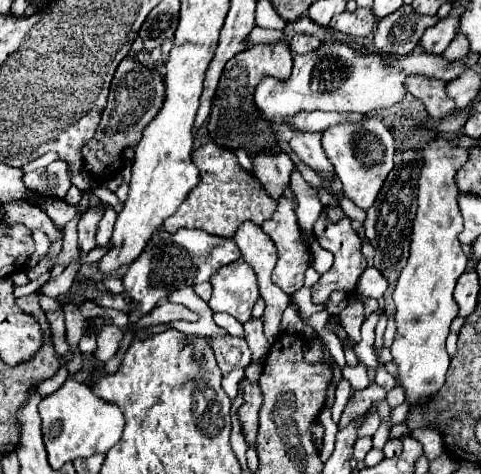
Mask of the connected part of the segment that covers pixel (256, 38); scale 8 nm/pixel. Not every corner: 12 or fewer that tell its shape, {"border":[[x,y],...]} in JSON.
{"border":[[254,27],[246,42],[249,46],[283,41],[283,31]]}

